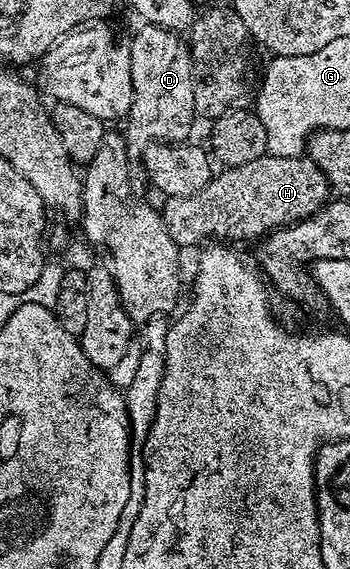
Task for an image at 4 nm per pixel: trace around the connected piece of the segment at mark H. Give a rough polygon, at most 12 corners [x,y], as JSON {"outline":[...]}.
{"outline":[[267,155],[166,197],[179,247],[262,239],[332,197],[307,155]]}

